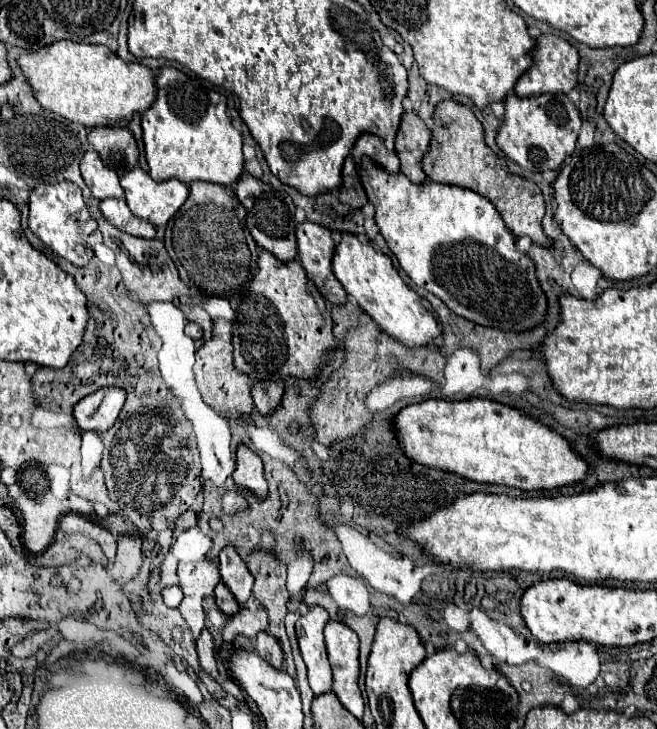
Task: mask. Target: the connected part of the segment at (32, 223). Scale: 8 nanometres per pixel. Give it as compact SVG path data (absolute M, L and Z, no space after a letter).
M73 183L39 185L29 197L29 229L57 255L71 261L77 267L85 267L93 257L93 239L97 227L91 221L87 205L81 197L81 189Z

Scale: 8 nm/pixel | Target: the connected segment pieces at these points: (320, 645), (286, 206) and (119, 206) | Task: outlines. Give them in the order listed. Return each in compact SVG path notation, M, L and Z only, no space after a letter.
M311 607L307 615L303 615L297 625L297 641L303 655L303 661L309 671L309 685L315 695L323 695L331 691L331 667L325 653L323 627L329 621L329 615L323 607Z
M243 173L233 185L239 201L247 209L247 229L251 231L257 245L273 253L281 263L289 263L297 257L297 237L295 237L295 205L287 193L275 191L271 185Z
M103 199L101 201L101 211L105 215L105 219L115 225L117 229L135 235L135 237L145 237L151 239L155 237L155 225L149 221L141 221L139 217L135 217L129 209L125 199Z

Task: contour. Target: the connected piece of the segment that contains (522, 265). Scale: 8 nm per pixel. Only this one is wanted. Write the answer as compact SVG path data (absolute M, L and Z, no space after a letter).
M369 159L363 161L361 181L369 203L375 205L375 221L387 241L387 247L417 287L437 295L455 315L485 327L525 333L545 323L547 297L537 281L535 263L529 255L517 251L515 235L505 227L499 211L489 199L455 185L439 185L433 181L413 185L403 173L387 173Z

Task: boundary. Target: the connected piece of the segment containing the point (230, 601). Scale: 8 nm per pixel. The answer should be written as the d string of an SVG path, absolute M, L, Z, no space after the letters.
M219 583L219 585L215 587L215 599L217 599L219 609L225 611L227 615L235 615L235 613L239 613L239 609L241 609L239 603L237 603L237 599L235 599L235 595L227 589L225 583Z

